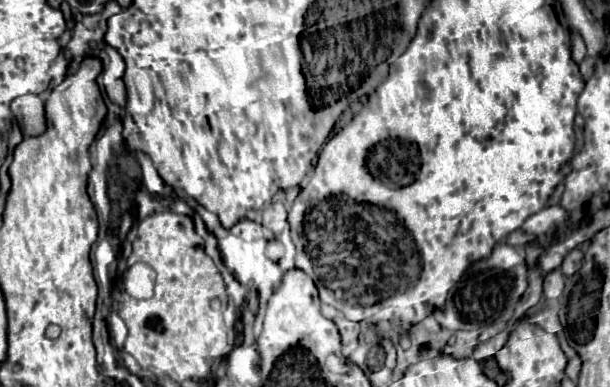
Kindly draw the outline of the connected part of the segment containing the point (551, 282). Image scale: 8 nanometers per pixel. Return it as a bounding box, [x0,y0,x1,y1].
[543,268,565,298]

